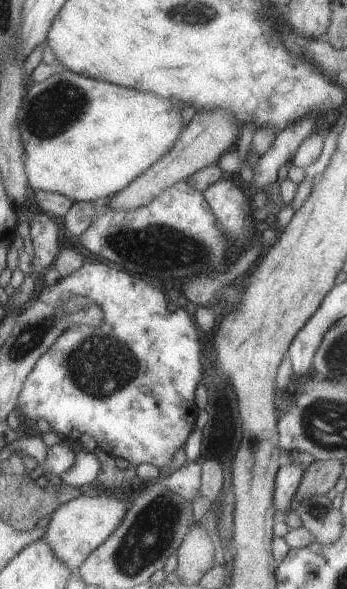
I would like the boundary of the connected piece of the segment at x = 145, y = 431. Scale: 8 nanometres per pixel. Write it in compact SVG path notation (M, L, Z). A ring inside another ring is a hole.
M105 262L85 263L71 276L62 277L54 285L46 285L39 297L55 304L75 294L88 296L101 305L106 321L99 327L73 325L59 336L28 376L17 411L23 413L23 418L47 420L52 430L59 434L69 434L73 428L87 433L95 438L98 447L115 458L129 460L136 468L143 463L163 469L169 467L197 424L200 408L197 402L193 403L193 396L203 378L199 328L187 310L169 308L171 302L167 298L166 285L125 269L111 268Z

